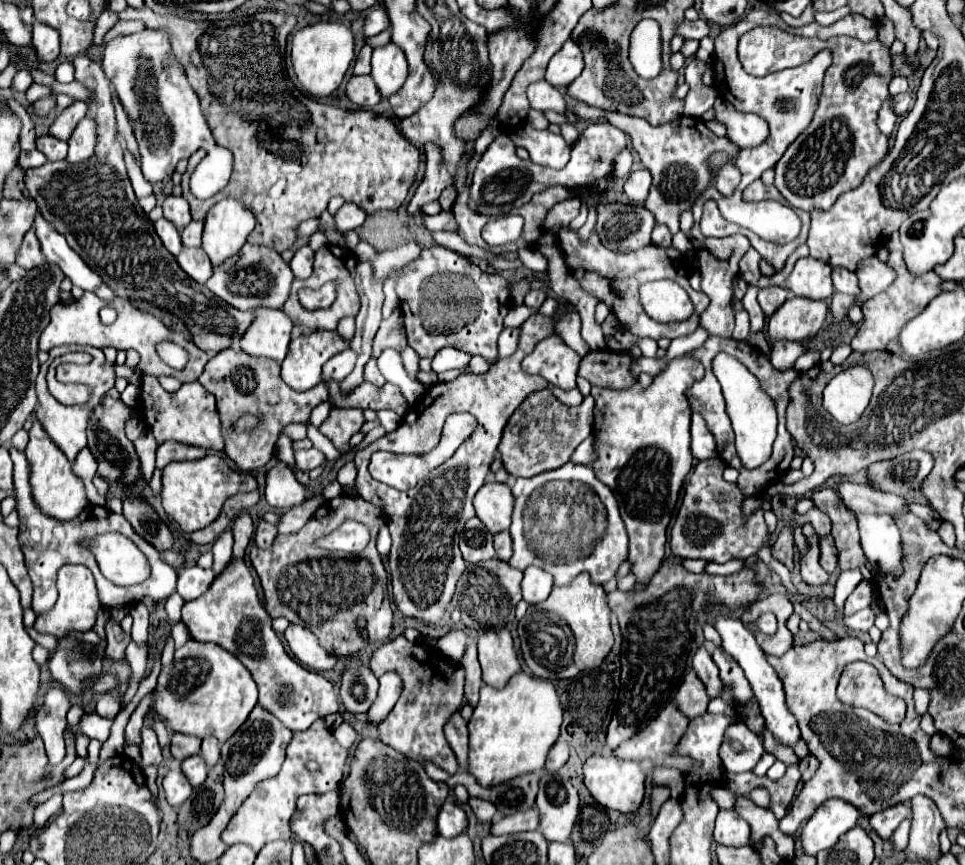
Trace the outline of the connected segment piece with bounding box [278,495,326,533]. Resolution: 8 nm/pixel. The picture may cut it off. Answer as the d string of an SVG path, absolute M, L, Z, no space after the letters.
M322 495L322 499L310 497L310 499L306 499L304 505L296 505L292 509L288 509L286 513L282 513L282 521L278 525L278 533L294 533L294 531L298 531L316 513L316 509L322 503L326 503L324 495Z

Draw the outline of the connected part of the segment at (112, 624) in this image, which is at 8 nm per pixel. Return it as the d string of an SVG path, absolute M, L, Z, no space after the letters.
M108 619L106 625L104 625L104 629L106 629L106 641L108 641L106 655L108 657L116 657L116 661L124 659L124 649L130 643L128 633L124 633L122 627L120 627L120 623L116 623L114 619Z

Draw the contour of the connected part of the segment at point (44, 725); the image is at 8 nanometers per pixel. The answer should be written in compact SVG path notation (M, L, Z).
M54 687L46 693L42 707L36 711L34 721L36 729L46 745L48 761L52 765L60 763L66 755L64 729L66 729L67 713L70 709L70 695L62 687Z

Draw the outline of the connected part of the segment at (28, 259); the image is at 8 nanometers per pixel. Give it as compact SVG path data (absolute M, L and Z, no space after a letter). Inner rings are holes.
M30 229L24 235L24 243L20 247L16 263L22 265L24 269L36 269L44 263L44 255L42 255L42 249L40 249L40 241L36 237L36 229Z

